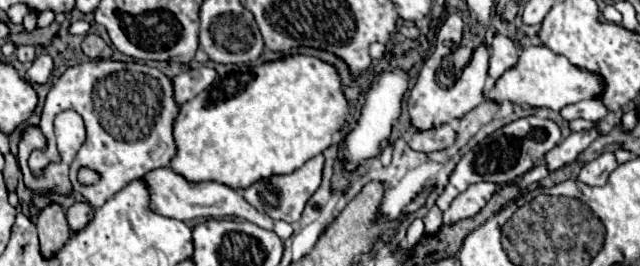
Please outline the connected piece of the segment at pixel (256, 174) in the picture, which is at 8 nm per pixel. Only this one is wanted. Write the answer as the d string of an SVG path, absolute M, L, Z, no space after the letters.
M291 55L291 57L285 57L281 61L271 61L271 63L263 63L263 65L245 65L245 63L239 63L239 65L215 65L215 71L217 71L217 77L215 77L213 85L209 85L209 89L201 91L197 97L193 97L193 101L187 101L187 103L179 105L179 113L177 113L177 117L173 121L173 137L175 137L177 153L175 153L173 161L169 161L169 167L175 173L179 173L181 177L185 177L189 183L217 181L217 183L229 185L231 189L247 189L255 181L267 179L271 175L293 173L305 161L309 161L311 157L323 153L331 145L331 135L343 127L343 121L345 121L347 113L349 113L349 103L343 97L343 89L341 89L339 75L337 75L335 67L331 67L329 63L323 63L321 59L309 57L309 55Z

